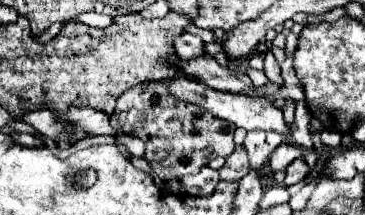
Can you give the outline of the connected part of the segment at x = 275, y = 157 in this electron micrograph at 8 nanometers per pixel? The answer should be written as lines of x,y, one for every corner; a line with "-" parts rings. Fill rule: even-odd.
281,144
269,158
269,170
271,172
277,172
277,170
285,170
295,158
301,156
301,148
299,146
293,146
293,144

